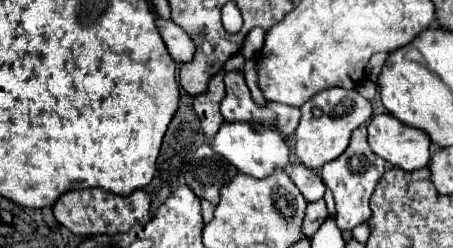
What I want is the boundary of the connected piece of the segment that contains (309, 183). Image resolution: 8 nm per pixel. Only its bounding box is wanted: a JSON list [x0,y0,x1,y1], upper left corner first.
[289,165,325,203]

